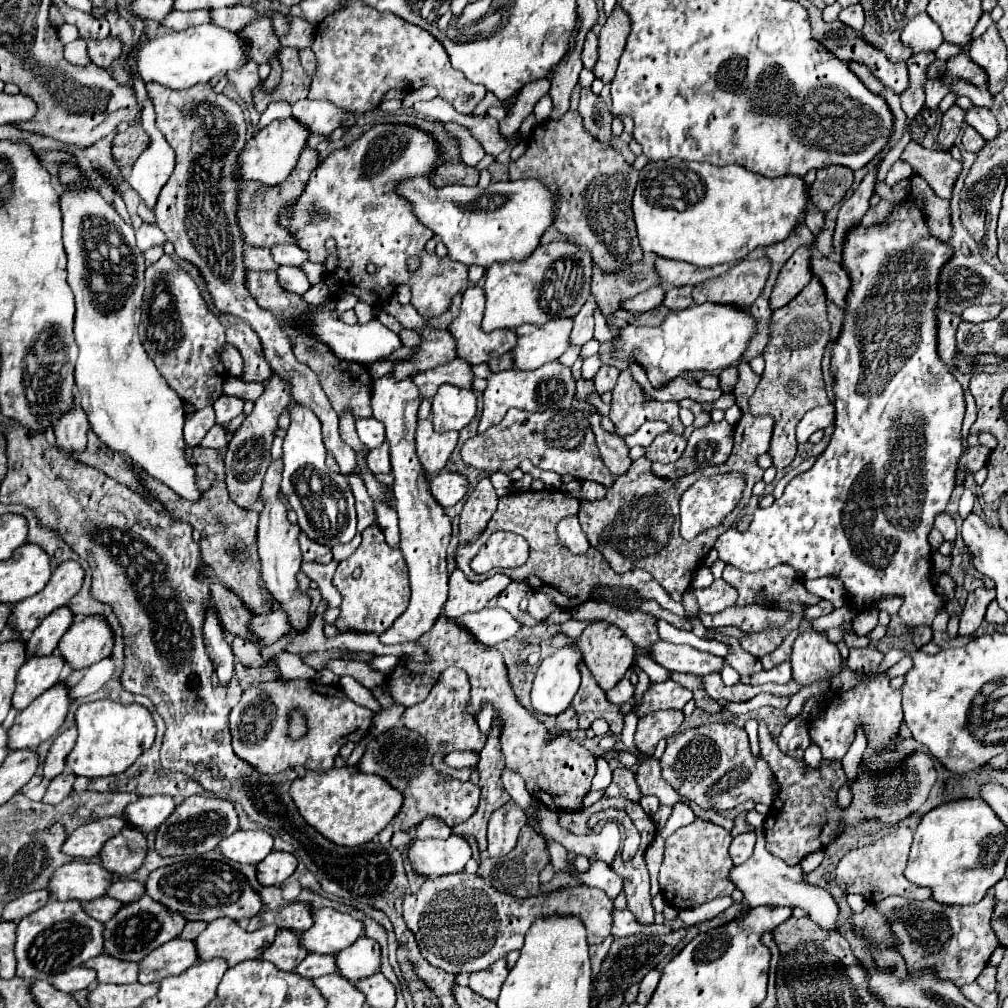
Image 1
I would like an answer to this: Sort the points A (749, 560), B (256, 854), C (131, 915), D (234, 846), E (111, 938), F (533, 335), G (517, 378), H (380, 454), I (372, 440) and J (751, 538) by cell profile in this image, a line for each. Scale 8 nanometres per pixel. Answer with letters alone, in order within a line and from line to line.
A J
B D
C E
F
G
H
I

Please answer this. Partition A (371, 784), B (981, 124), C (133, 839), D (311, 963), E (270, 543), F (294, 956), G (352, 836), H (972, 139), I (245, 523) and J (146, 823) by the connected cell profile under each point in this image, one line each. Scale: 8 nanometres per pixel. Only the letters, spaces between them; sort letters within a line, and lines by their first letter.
A G
B
C
D
E
F
H
I
J

